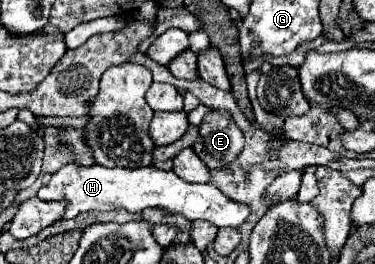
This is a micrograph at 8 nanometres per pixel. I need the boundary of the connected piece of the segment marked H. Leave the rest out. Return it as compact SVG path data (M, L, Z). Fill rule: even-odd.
M69 163L61 167L57 173L53 173L51 181L39 189L37 197L43 201L65 201L67 203L65 219L73 219L79 213L87 213L87 211L127 209L129 213L137 213L147 207L161 207L165 211L179 213L189 221L205 219L215 227L237 227L249 215L249 207L227 199L213 185L187 183L171 171L161 171L153 167L123 169L123 167L103 167L103 165L85 167L85 165Z

